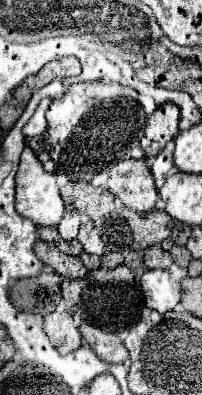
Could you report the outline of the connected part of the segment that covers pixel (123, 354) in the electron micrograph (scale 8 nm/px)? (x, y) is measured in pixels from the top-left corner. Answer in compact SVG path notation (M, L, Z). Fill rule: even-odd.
M85 321L79 325L79 331L101 361L123 363L123 361L129 359L129 353L125 349L125 345L121 343L121 339L115 333L107 333L107 331L103 331L99 327L93 327Z

